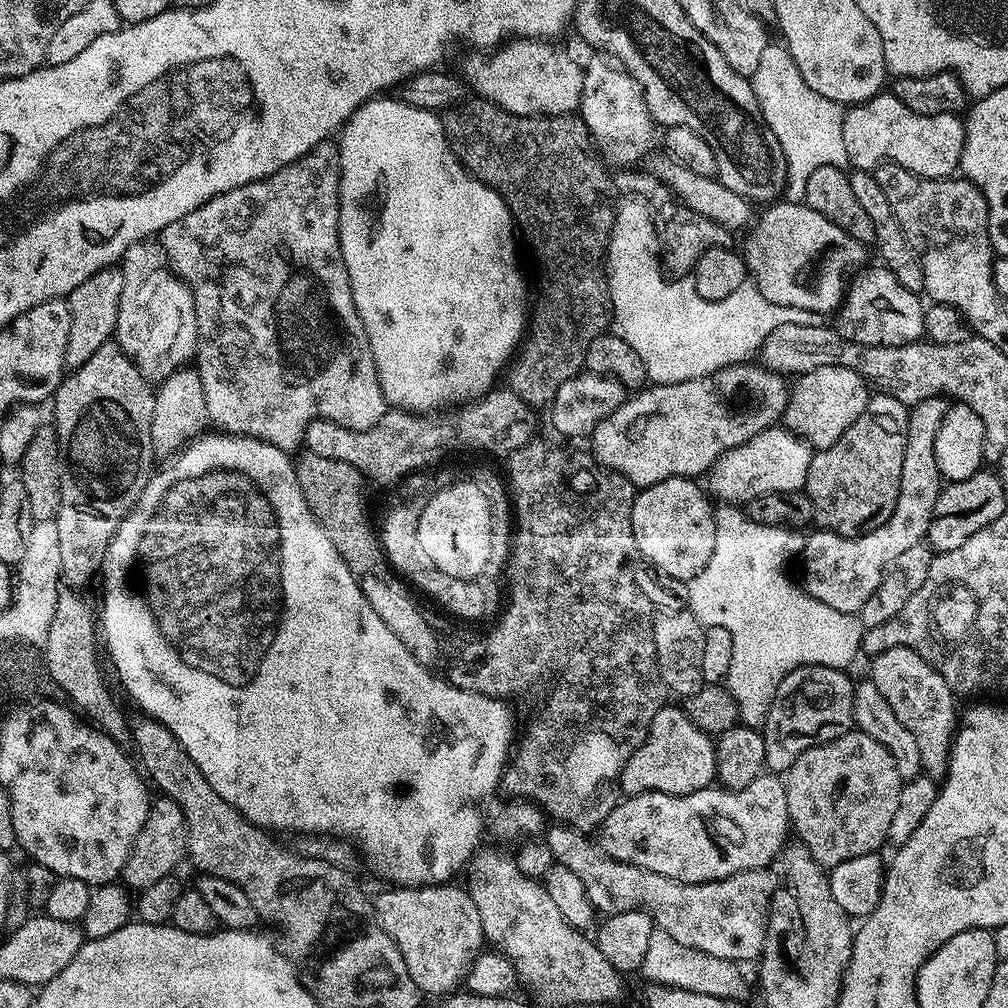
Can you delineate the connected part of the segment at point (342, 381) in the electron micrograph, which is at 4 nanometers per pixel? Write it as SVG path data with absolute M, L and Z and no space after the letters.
M325 142L286 165L282 170L261 180L250 182L241 188L223 192L212 200L207 200L198 210L170 222L163 233L162 247L168 254L173 271L192 290L196 299L196 321L200 331L198 345L198 371L202 378L202 390L206 394L206 414L208 424L225 434L253 436L255 440L265 440L278 450L292 454L303 445L304 431L314 419L332 420L335 424L350 430L366 430L377 424L386 411L384 392L380 388L380 375L370 350L366 330L356 312L354 298L350 290L350 278L342 258L340 245L340 150L335 143Z

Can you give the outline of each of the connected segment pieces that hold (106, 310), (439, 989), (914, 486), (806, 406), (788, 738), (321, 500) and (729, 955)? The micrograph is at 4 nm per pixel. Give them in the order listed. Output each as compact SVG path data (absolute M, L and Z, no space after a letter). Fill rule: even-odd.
M113 266L96 271L82 286L78 286L67 296L70 306L70 338L66 338L65 369L71 370L82 366L102 345L113 339L118 322L118 302L122 298L124 273Z
M449 882L422 888L392 886L389 887L389 892L382 893L374 900L376 918L402 950L402 958L406 962L406 970L410 970L410 978L414 978L421 993L433 992L436 998L457 991L465 983L472 963L480 957L486 944L482 918L478 918L478 906L474 906L471 891L464 886L455 888L454 885L455 883Z
M943 395L924 396L911 405L906 450L902 454L902 482L898 490L898 502L894 506L894 514L890 514L882 526L860 536L839 536L836 532L816 530L813 536L809 535L805 539L802 587L818 602L830 606L830 610L859 613L866 598L870 598L870 594L878 588L878 582L888 564L894 562L898 554L910 550L910 546L925 543L942 487L938 462L934 462L934 434L938 434L938 426L949 406L949 401Z
M817 364L795 377L782 417L783 427L800 436L813 449L834 446L863 412L868 411L870 385L863 376L841 364ZM796 380L796 384L795 384ZM869 391L869 392L868 392Z
M821 664L796 668L778 686L774 702L762 729L764 763L773 773L787 773L805 748L825 744L842 734L853 731L852 690L854 680L847 671L827 668Z
M304 450L299 456L300 460L295 461L296 477L306 498L306 506L310 506L314 518L326 530L352 575L363 578L379 573L379 568L385 567L386 557L377 529L374 524L372 528L372 520L368 517L368 500L364 497L365 476L354 466L334 458L322 458L322 454Z
M552 827L556 828L547 829L547 851L555 863L566 866L570 874L582 878L582 886L597 913L613 916L643 910L652 917L659 931L670 934L670 938L682 942L682 946L737 962L755 961L759 957L764 948L764 935L768 933L768 906L778 887L771 867L742 870L721 880L691 884L610 858L610 854L600 849L599 843L592 841L591 844L589 837L575 827Z

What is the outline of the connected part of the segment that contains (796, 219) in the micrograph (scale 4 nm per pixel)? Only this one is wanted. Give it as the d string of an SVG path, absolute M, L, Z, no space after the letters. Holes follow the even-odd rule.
M784 198L765 208L768 209L761 216L759 213L747 233L746 263L760 293L778 306L821 314L835 313L844 301L850 274L865 263L865 245L803 202ZM828 248L832 248L832 257L825 268L819 268L820 259L827 254Z

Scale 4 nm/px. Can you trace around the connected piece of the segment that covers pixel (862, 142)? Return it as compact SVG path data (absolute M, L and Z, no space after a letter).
M881 94L851 105L845 111L842 138L846 141L846 154L853 169L872 170L877 164L887 162L906 166L906 170L931 180L943 180L959 169L964 145L964 120L950 112L933 116L914 114L914 110L896 96Z

